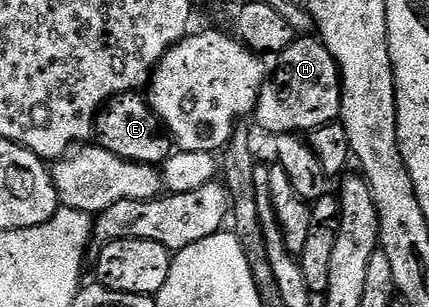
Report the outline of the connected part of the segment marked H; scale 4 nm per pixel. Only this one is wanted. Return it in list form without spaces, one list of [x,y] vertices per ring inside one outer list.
[[[297,38],[286,51],[279,53],[278,60],[280,65],[276,73],[273,76],[271,73],[270,79],[260,90],[254,120],[271,134],[307,134],[315,128],[333,123],[340,114],[340,68],[330,50],[326,50],[318,38]]]

